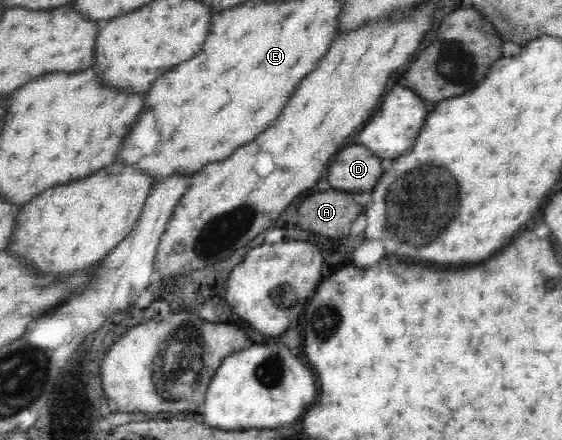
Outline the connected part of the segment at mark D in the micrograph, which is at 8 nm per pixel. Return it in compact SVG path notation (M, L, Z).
M351 145L335 155L327 170L327 182L334 189L350 193L371 192L381 178L381 159L363 145Z

